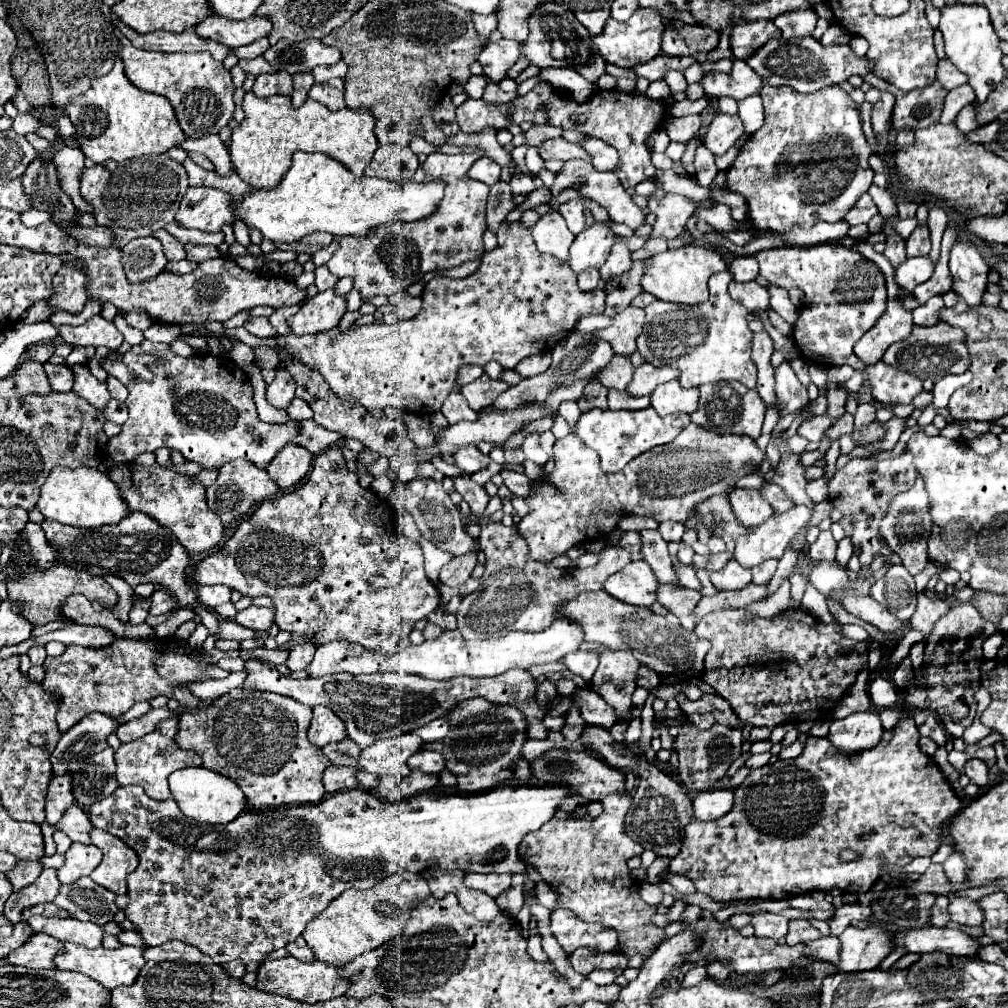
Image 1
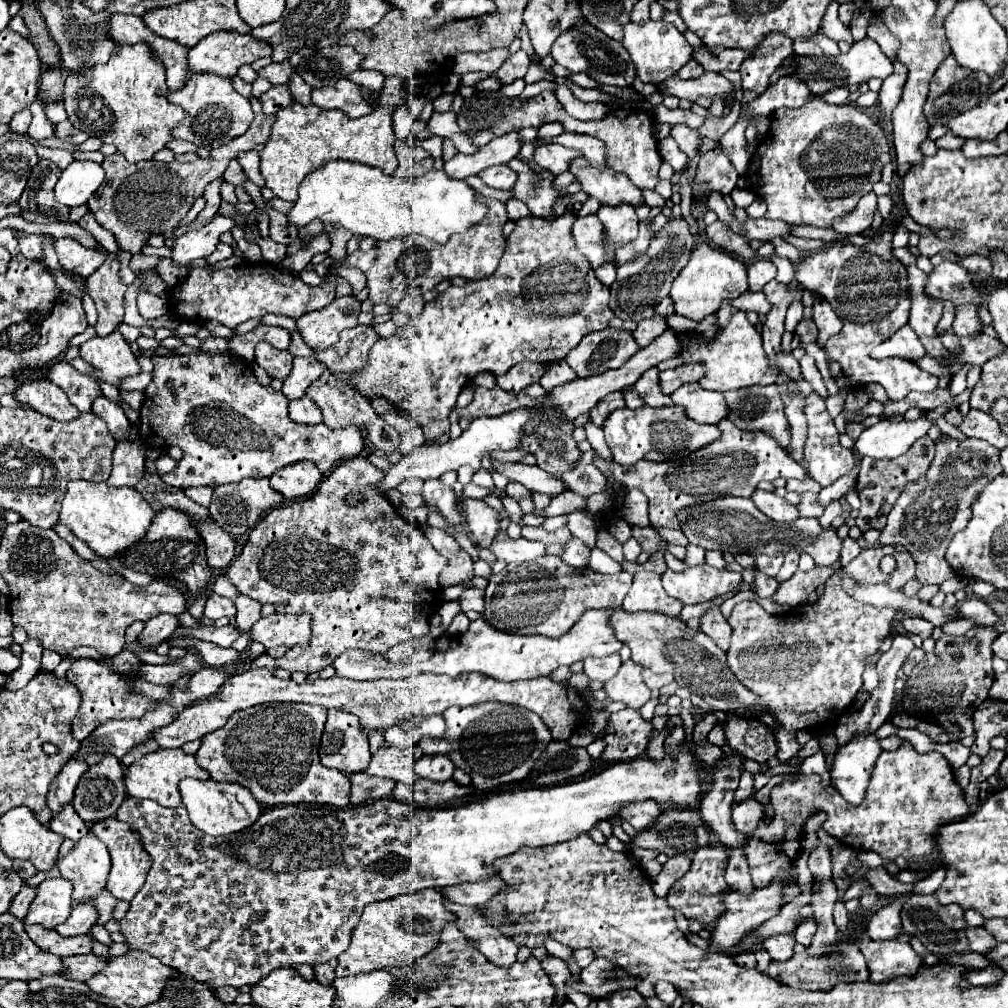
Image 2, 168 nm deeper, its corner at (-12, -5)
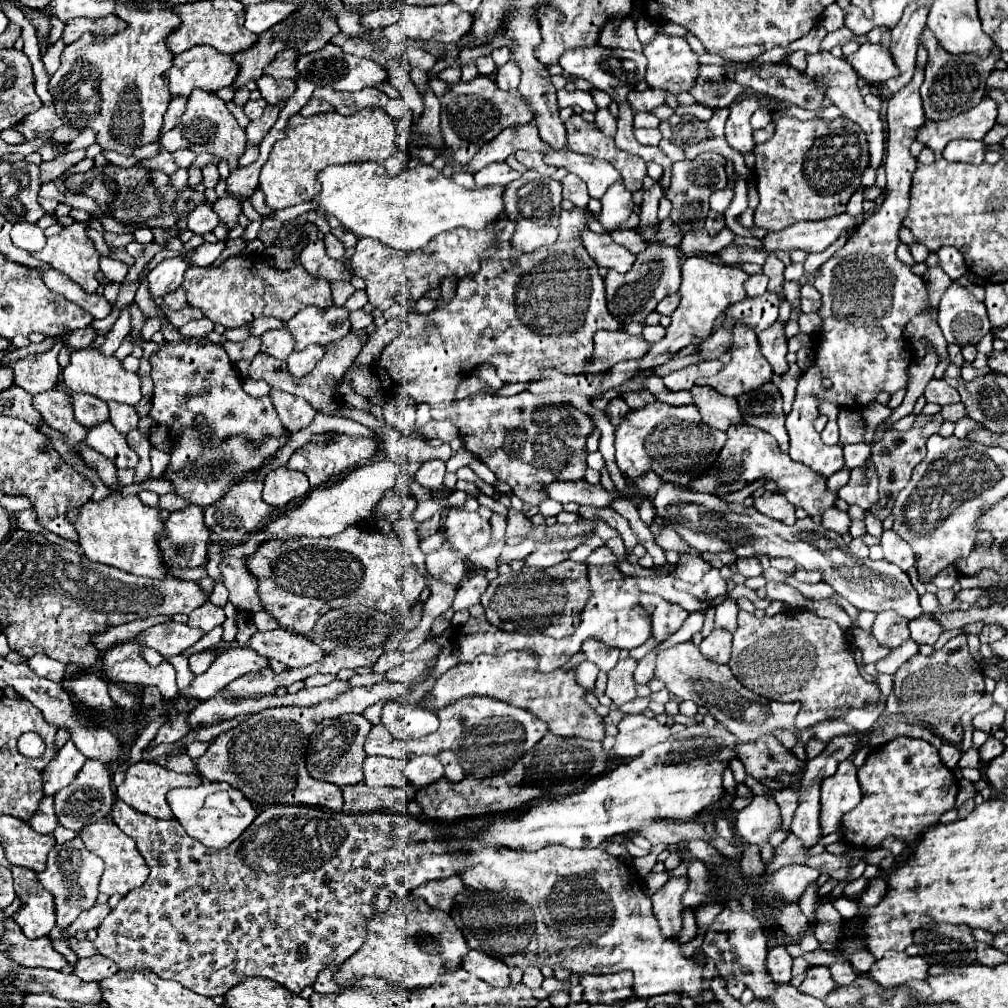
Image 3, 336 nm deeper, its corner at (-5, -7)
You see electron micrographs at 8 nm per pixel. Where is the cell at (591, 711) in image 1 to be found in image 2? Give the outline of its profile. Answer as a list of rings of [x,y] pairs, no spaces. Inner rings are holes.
[[[624,708],[614,712],[604,728],[602,740],[606,742],[606,750],[602,752],[602,760],[622,762],[644,754],[650,732],[652,724],[646,722],[638,710]]]

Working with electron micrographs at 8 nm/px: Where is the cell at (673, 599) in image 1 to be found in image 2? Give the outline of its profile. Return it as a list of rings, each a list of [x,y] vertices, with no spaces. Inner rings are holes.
[[[720,604],[710,606],[702,616],[700,616],[700,632],[710,636],[722,650],[728,650],[730,644],[730,626],[726,618],[720,612]]]

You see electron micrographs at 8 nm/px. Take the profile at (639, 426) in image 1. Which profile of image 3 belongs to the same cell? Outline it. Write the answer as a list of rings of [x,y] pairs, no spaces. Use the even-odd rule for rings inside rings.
[[[661,402],[633,410],[617,426],[615,460],[625,478],[639,478],[639,474],[655,472],[665,482],[689,486],[695,478],[705,474],[717,460],[727,434],[711,430],[701,418],[697,406],[667,406]]]

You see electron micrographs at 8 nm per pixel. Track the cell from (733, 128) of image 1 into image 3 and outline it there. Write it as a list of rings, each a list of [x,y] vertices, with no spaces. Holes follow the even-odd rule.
[[[699,158],[695,160],[683,160],[673,162],[671,166],[671,184],[665,192],[665,196],[671,200],[671,222],[681,228],[681,234],[701,230],[705,226],[705,218],[709,214],[709,196],[717,190],[723,190],[727,186],[727,174],[723,166],[707,166]]]

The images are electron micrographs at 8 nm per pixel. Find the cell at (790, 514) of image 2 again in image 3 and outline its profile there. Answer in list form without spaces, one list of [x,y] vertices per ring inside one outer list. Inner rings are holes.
[[[765,492],[759,498],[755,498],[755,508],[759,512],[763,512],[765,516],[771,516],[783,524],[793,524],[795,518],[795,506],[787,502],[787,498],[783,498],[783,494],[779,492]]]

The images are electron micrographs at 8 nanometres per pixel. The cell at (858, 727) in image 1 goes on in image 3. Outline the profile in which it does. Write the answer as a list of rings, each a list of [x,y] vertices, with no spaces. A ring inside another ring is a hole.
[[[851,760],[839,764],[835,776],[821,784],[821,836],[835,832],[841,826],[845,812],[861,802],[861,788],[857,782],[857,768]]]

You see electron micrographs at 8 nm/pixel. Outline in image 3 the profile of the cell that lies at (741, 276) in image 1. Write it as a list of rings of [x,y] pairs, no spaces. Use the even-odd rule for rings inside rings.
[[[755,274],[755,276],[749,276],[749,280],[745,282],[745,290],[747,290],[747,296],[753,298],[753,296],[759,296],[767,290],[767,282],[769,278],[765,274]]]

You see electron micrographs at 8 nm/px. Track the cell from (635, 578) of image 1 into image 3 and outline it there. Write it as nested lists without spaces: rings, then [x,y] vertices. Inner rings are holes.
[[[641,594],[641,606],[647,612],[651,612],[653,636],[661,642],[669,638],[673,632],[677,632],[689,616],[689,612],[683,610],[679,604],[671,604],[657,594]]]

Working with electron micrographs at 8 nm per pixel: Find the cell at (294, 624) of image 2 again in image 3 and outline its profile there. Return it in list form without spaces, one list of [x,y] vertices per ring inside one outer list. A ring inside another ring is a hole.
[[[283,628],[273,632],[257,632],[249,644],[257,654],[275,658],[289,668],[303,668],[323,658],[323,650],[299,634],[291,634]]]

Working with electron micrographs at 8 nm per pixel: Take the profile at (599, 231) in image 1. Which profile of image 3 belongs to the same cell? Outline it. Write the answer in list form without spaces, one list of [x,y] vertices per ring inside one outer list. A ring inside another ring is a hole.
[[[617,182],[601,198],[601,204],[603,204],[603,210],[599,214],[599,222],[605,228],[615,230],[615,226],[625,222],[629,218],[629,214],[633,212],[633,194],[625,188],[623,182]]]

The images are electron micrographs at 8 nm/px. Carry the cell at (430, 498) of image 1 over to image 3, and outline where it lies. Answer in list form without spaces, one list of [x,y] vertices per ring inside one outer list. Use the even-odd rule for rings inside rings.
[[[559,540],[559,542],[547,542],[541,544],[537,548],[537,552],[533,552],[531,556],[525,558],[527,566],[535,566],[535,568],[549,568],[555,566],[563,560],[569,558],[569,552],[575,550],[579,546],[577,540]]]

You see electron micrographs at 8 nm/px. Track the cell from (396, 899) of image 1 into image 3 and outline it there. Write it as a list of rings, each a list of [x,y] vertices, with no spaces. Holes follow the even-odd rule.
[[[395,900],[387,908],[387,918],[383,920],[379,914],[375,914],[367,928],[369,936],[363,948],[353,954],[335,974],[335,982],[343,984],[343,988],[351,988],[353,980],[363,976],[375,976],[395,984],[397,990],[407,990],[407,994],[411,994],[411,990],[431,986],[441,974],[455,972],[469,950],[451,916],[447,912],[429,908],[423,900]]]

